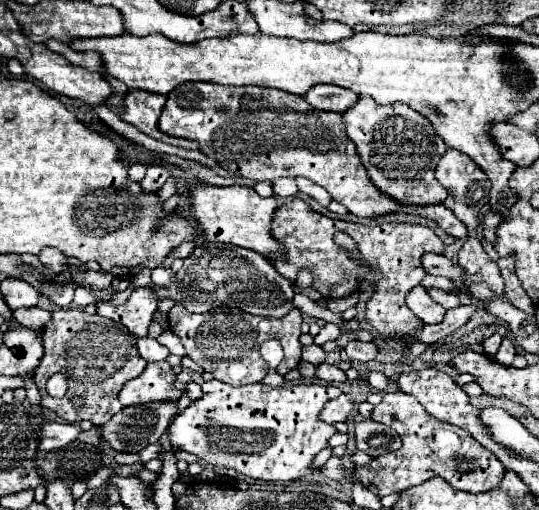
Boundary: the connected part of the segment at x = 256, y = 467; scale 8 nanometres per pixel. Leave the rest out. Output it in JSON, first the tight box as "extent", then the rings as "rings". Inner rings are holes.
{"extent":[166,380,336,482],"rings":[[[208,380],[202,384],[202,398],[192,400],[192,404],[174,418],[166,434],[174,448],[192,452],[206,464],[234,468],[236,472],[254,480],[288,482],[320,470],[312,468],[312,460],[320,450],[328,446],[328,440],[336,434],[336,428],[332,424],[320,420],[320,410],[326,402],[326,386],[320,384],[286,384],[282,388],[272,388],[260,382],[234,388],[220,380]]]}

